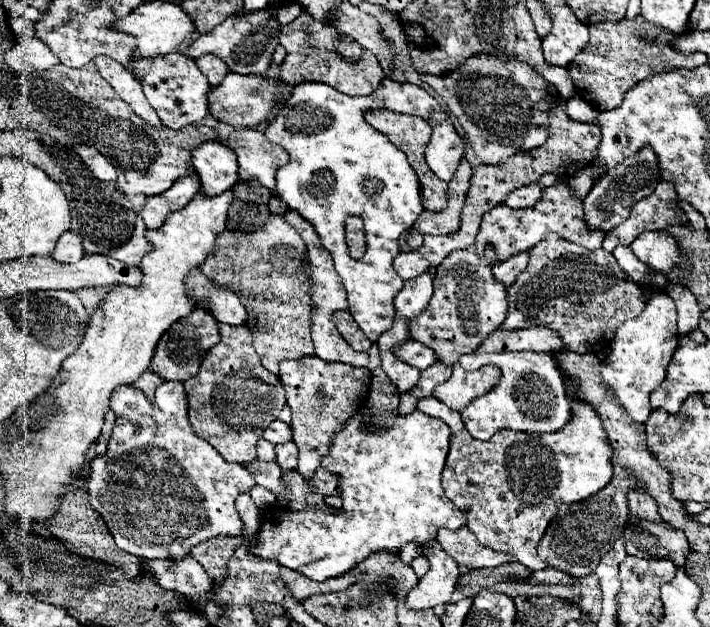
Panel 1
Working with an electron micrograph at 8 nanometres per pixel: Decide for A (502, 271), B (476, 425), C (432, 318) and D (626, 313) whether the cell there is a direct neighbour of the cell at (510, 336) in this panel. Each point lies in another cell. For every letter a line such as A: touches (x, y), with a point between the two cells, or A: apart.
A: apart
B: touches (513, 350)
C: touches (486, 337)
D: touches (539, 325)

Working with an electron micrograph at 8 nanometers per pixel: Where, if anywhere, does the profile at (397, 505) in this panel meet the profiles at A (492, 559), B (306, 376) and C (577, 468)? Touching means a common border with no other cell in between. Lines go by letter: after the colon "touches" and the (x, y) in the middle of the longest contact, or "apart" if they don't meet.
A: touches (448, 530)
B: touches (335, 434)
C: touches (445, 462)

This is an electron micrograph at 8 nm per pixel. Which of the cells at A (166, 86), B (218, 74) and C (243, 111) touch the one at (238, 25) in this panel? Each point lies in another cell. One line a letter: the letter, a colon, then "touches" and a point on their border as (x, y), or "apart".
A: touches (190, 57)
B: touches (215, 55)
C: touches (247, 73)

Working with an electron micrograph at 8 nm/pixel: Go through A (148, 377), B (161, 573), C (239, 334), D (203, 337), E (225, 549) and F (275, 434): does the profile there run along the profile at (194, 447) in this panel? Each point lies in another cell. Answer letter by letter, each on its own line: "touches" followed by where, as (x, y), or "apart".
A: touches (145, 394)
B: touches (166, 558)
C: touches (201, 437)
D: touches (174, 380)
E: touches (214, 536)
F: apart

